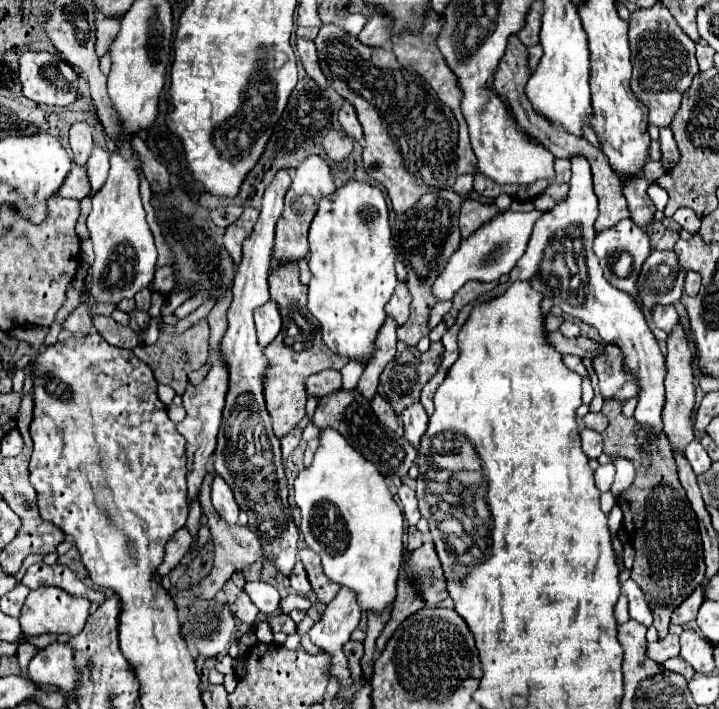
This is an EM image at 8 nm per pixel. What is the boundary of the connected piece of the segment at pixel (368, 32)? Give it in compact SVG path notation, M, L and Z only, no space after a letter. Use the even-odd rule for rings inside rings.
M373 13L371 19L367 21L367 25L363 27L363 31L359 33L359 39L365 45L389 47L391 45L391 33L393 33L393 19L389 19L389 15Z

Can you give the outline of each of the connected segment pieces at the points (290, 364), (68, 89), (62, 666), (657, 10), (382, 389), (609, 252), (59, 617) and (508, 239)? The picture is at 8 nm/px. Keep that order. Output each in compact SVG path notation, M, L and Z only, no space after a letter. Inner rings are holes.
M279 263L269 273L269 291L271 299L277 301L283 327L275 341L265 347L265 357L269 359L267 379L265 379L265 401L267 411L273 419L273 431L277 437L287 435L295 425L305 417L305 383L313 373L319 373L323 369L343 369L347 365L347 359L343 355L337 355L325 347L319 331L317 319L309 315L307 309L307 287L299 281L297 263Z
M25 51L19 57L19 79L23 95L45 105L71 105L79 97L79 73L61 57L47 51Z
M51 643L41 649L27 667L27 677L39 685L55 685L67 693L73 693L81 679L81 671L75 665L75 653L69 643Z
M663 3L631 13L629 41L633 65L631 89L637 99L649 109L649 123L655 127L669 127L673 115L681 105L683 93L689 89L691 79L699 73L695 61L695 43L681 31L675 17Z
M399 341L397 343L397 355L393 357L393 361L381 373L381 381L379 381L377 393L381 397L389 399L391 407L399 415L405 407L409 407L415 401L419 401L419 393L421 393L423 385L437 373L437 363L441 363L441 355L443 355L443 343L441 341L431 343L427 353L419 353L415 347L409 347L409 345Z
M623 219L609 231L597 233L593 249L595 249L595 255L599 257L599 263L609 283L637 297L637 275L641 271L641 265L653 251L647 229L635 227L631 219ZM623 253L627 253L633 259L627 277L619 277L615 273L615 257L621 257Z
M39 587L31 591L21 607L19 623L21 631L25 635L43 635L43 633L57 633L57 635L69 635L75 637L85 627L85 621L89 617L91 603L87 599L71 597L69 593L57 589L57 587Z
M537 209L527 211L527 213L503 211L493 221L481 225L473 235L465 237L461 241L457 253L451 255L451 259L445 265L445 269L441 271L441 275L437 275L437 279L433 283L433 297L437 301L447 301L447 299L453 299L453 295L467 281L483 281L485 283L485 281L495 281L501 275L507 275L515 267L517 259L525 253L533 223L537 221L539 215L541 215L541 211L537 211Z

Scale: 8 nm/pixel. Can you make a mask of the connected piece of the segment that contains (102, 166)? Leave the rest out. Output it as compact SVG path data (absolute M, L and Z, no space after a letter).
M101 147L93 149L93 155L87 163L87 177L91 183L91 195L93 197L107 181L107 173L109 173L109 153Z

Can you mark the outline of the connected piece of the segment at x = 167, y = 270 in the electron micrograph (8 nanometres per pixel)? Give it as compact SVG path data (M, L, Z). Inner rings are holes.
M169 265L165 267L157 267L155 271L155 277L153 277L153 285L151 285L151 291L153 293L159 293L159 295L169 295L171 289L173 289L173 269Z

